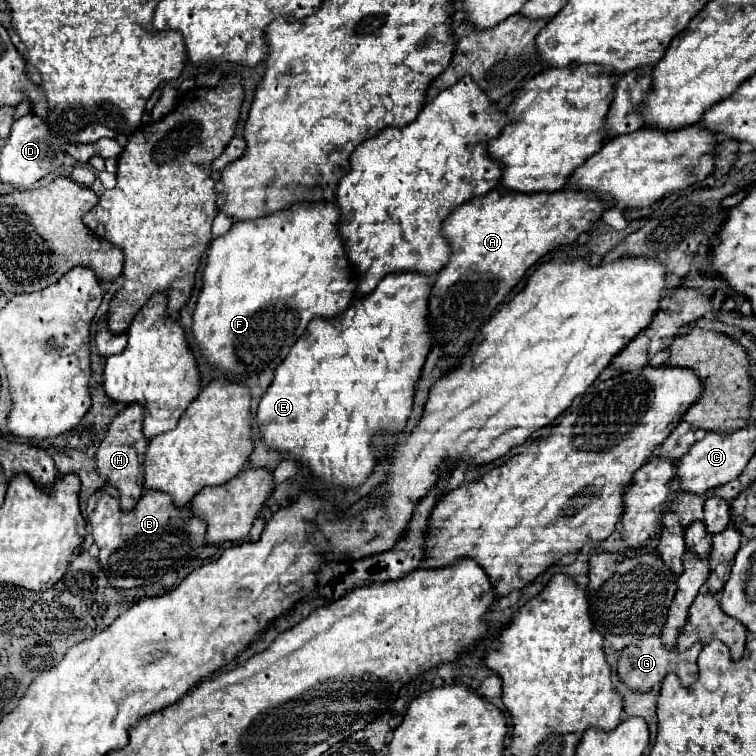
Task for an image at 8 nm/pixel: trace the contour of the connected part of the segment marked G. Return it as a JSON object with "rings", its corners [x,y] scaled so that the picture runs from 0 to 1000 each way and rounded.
{"rings":[[[862,840],[862,843],[847,843],[841,845],[839,853],[828,856],[820,866],[820,874],[817,874],[817,896],[825,906],[831,906],[836,914],[847,914],[847,917],[854,917],[854,914],[862,914],[865,906],[870,906],[884,890],[894,890],[899,896],[899,903],[905,909],[913,909],[921,896],[923,896],[923,880],[921,880],[921,872],[923,872],[923,864],[929,858],[929,851],[921,851],[915,853],[913,858],[907,858],[905,864],[894,864],[894,861],[886,861],[886,858],[878,858],[876,848],[870,840]]]}

